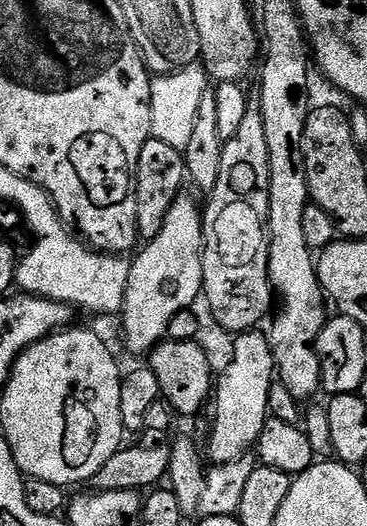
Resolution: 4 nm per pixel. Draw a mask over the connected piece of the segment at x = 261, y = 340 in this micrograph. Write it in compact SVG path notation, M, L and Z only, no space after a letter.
M247 332L233 339L234 351L230 354L230 363L223 374L216 378L216 389L212 394L212 410L214 406L214 427L210 430L210 462L215 466L228 464L229 461L239 460L245 454L251 453L260 440L260 432L264 432L264 424L270 417L268 408L268 392L276 381L276 367L269 337L262 332Z

